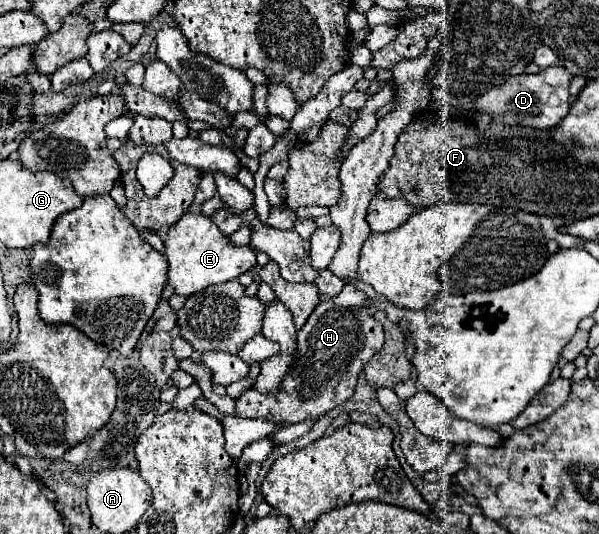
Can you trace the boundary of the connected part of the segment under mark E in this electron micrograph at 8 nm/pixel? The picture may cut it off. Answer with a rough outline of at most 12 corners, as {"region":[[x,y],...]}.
{"region":[[200,211],[168,229],[168,283],[186,297],[256,265]]}

